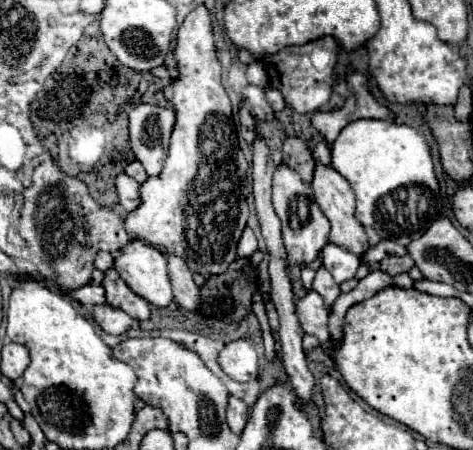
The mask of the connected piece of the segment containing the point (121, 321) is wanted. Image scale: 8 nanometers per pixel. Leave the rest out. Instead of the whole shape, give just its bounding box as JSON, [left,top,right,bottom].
[93,304,133,336]

